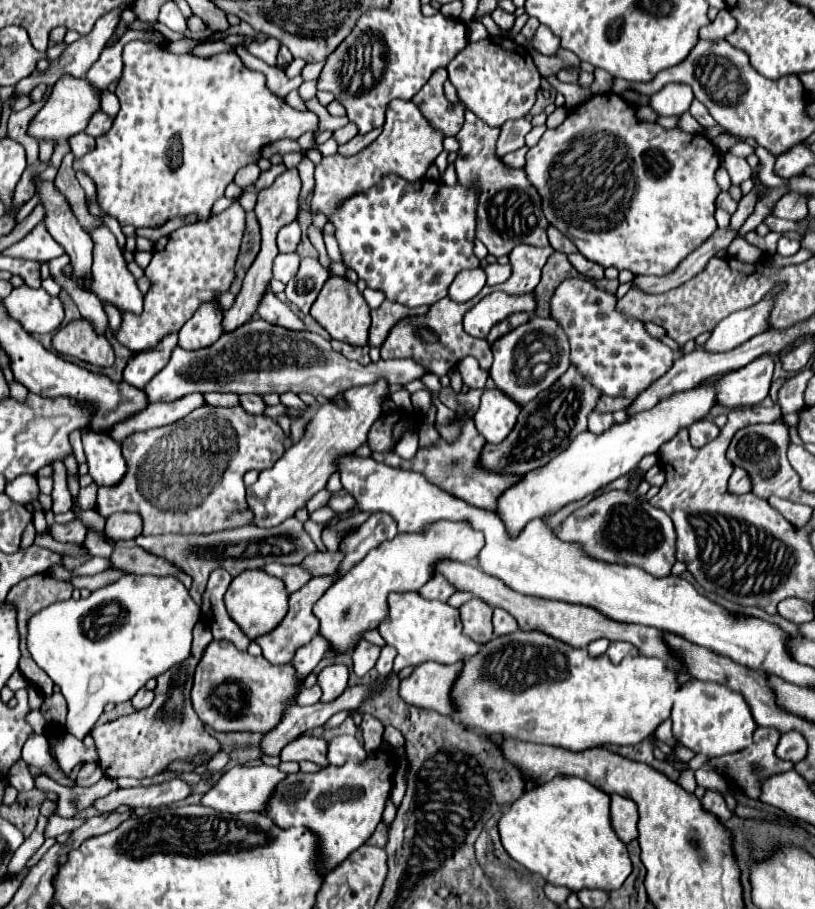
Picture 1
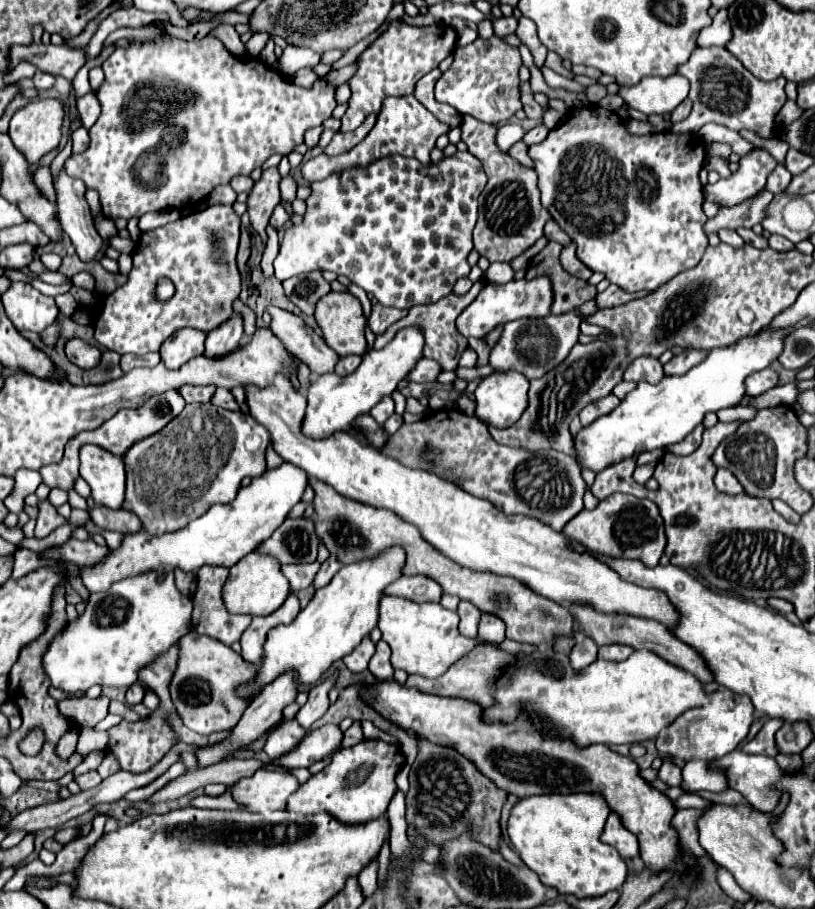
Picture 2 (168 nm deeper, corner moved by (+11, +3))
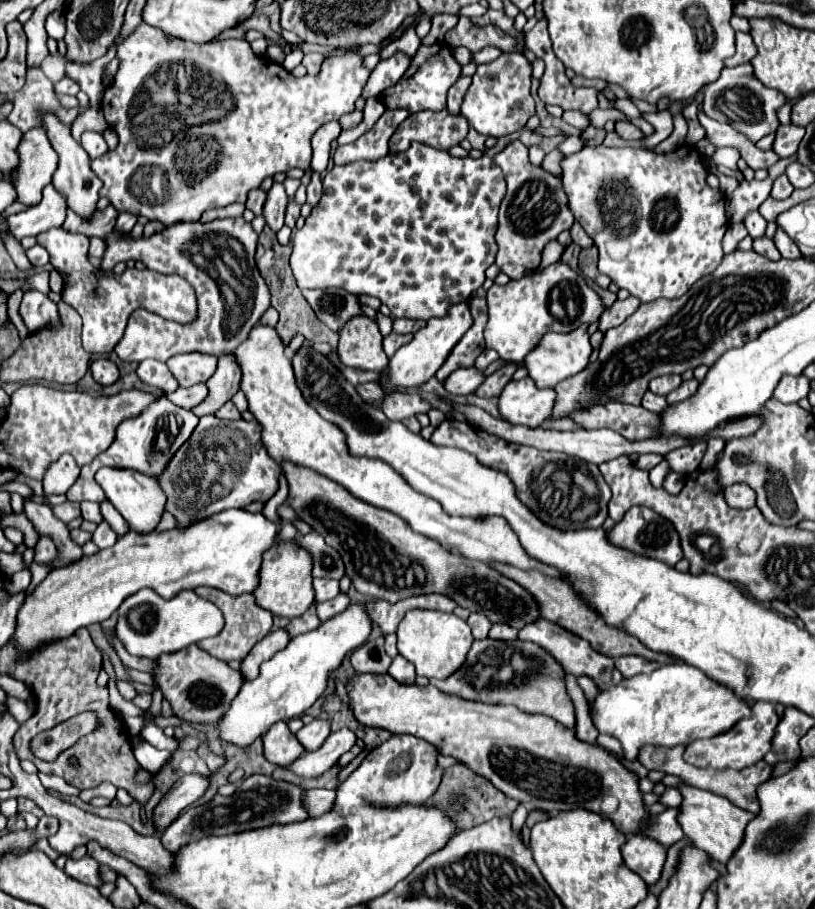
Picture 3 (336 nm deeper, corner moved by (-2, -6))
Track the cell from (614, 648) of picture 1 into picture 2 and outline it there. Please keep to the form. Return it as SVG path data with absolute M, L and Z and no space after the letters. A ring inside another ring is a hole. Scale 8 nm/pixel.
M606 644L606 646L598 648L598 658L620 662L620 660L626 660L632 652L634 650L630 646L624 646L624 644Z

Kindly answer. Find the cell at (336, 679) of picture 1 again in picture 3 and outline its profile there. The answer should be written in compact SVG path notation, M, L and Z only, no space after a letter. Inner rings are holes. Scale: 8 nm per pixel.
M313 721L305 725L301 731L297 731L297 741L305 747L305 751L319 749L329 735L329 723L327 721Z

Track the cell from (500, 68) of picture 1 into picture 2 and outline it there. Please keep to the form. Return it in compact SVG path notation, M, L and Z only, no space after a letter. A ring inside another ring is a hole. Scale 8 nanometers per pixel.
M492 36L488 40L476 38L468 46L458 46L454 50L452 66L442 72L436 82L436 100L454 106L460 114L470 114L472 118L488 124L506 122L522 108L520 102L520 78L518 70L522 66L522 58L518 48L502 42Z

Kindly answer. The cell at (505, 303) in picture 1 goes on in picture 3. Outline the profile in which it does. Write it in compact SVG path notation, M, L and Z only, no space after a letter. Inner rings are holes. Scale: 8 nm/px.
M561 261L545 269L537 269L523 279L509 281L507 285L493 285L487 291L487 305L489 321L485 327L485 345L489 349L495 349L499 357L507 361L523 361L525 355L533 347L537 347L545 333L575 331L583 323L597 323L603 311L607 311L607 305L601 303L597 291L593 291L577 271L573 271L567 263ZM553 289L561 289L559 303L563 307L563 313L551 311Z

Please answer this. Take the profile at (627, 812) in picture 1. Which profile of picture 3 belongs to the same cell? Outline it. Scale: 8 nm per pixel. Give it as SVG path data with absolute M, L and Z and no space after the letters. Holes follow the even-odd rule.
M631 835L621 849L625 865L647 885L655 885L659 881L665 865L665 851L667 849L661 843L643 835Z

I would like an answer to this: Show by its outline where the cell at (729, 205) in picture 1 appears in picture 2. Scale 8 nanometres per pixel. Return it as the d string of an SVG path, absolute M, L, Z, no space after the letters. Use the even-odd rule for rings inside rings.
M752 150L742 156L740 168L726 180L704 186L704 198L708 202L724 206L736 206L744 198L752 198L766 186L770 172L776 168L776 160L766 150Z

